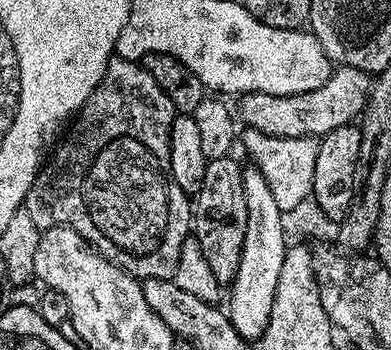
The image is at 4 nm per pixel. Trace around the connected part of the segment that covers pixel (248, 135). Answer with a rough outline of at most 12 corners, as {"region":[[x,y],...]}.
{"region":[[247,127],[241,147],[282,212],[312,198],[319,139]]}

